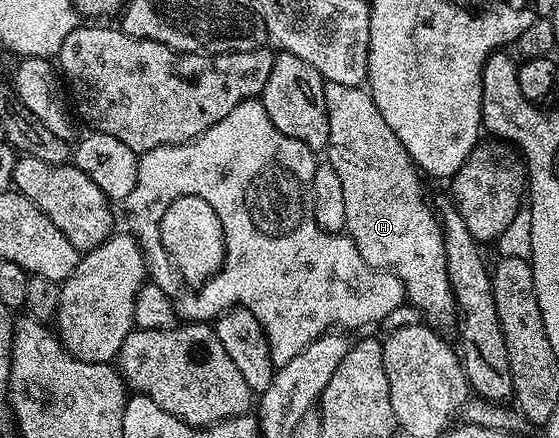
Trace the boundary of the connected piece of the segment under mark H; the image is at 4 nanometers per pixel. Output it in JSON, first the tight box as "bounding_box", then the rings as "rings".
{"bounding_box":[324,82,456,326],"rings":[[[327,82],[324,85],[326,110],[330,122],[330,138],[326,149],[327,163],[342,181],[342,195],[346,201],[347,235],[358,246],[362,258],[372,268],[394,270],[396,277],[404,283],[407,303],[413,304],[421,312],[425,321],[441,326],[453,319],[456,299],[452,297],[452,287],[448,285],[446,254],[444,253],[444,230],[440,227],[437,213],[430,200],[424,197],[421,173],[408,155],[408,151],[398,142],[394,130],[386,126],[386,118],[378,114],[372,94],[367,87],[355,84],[342,86],[342,82]]]}

